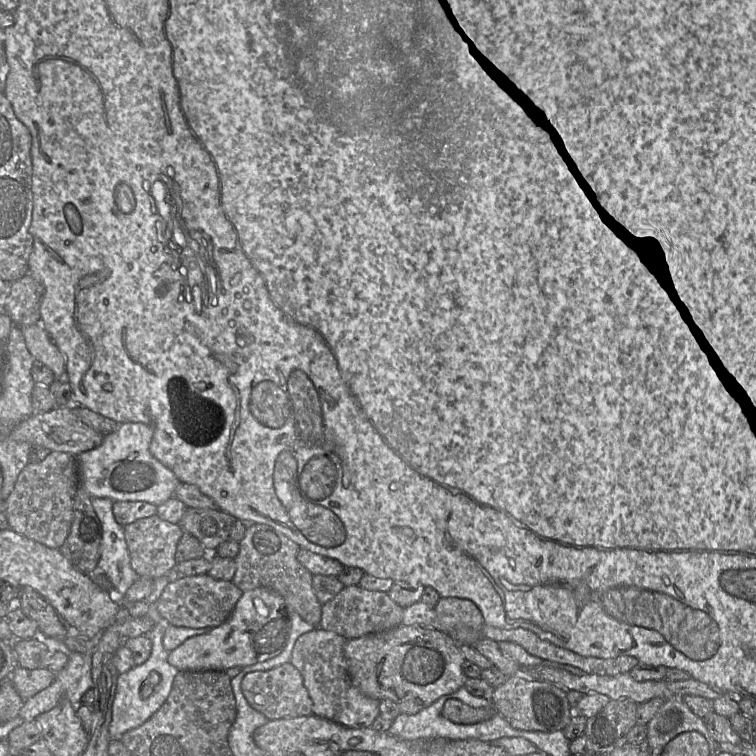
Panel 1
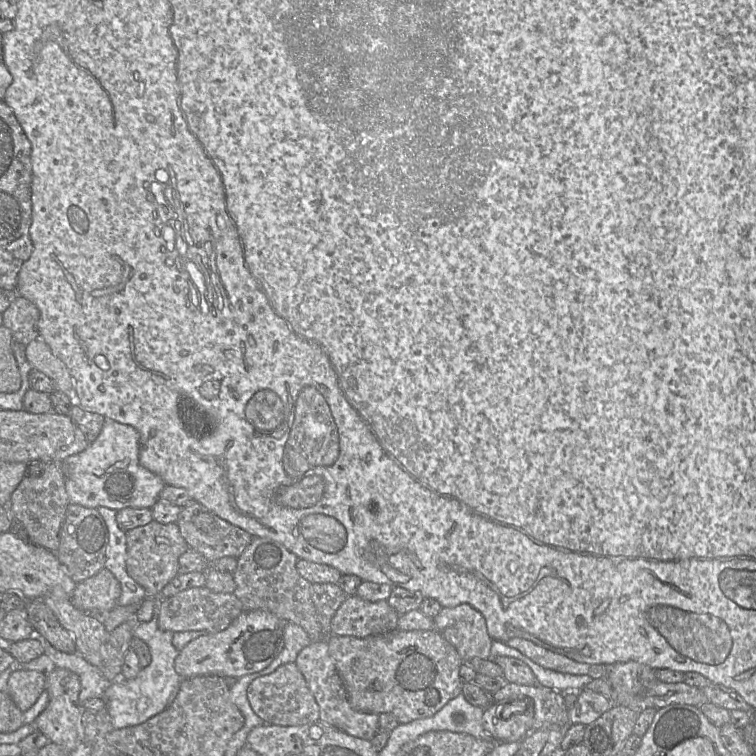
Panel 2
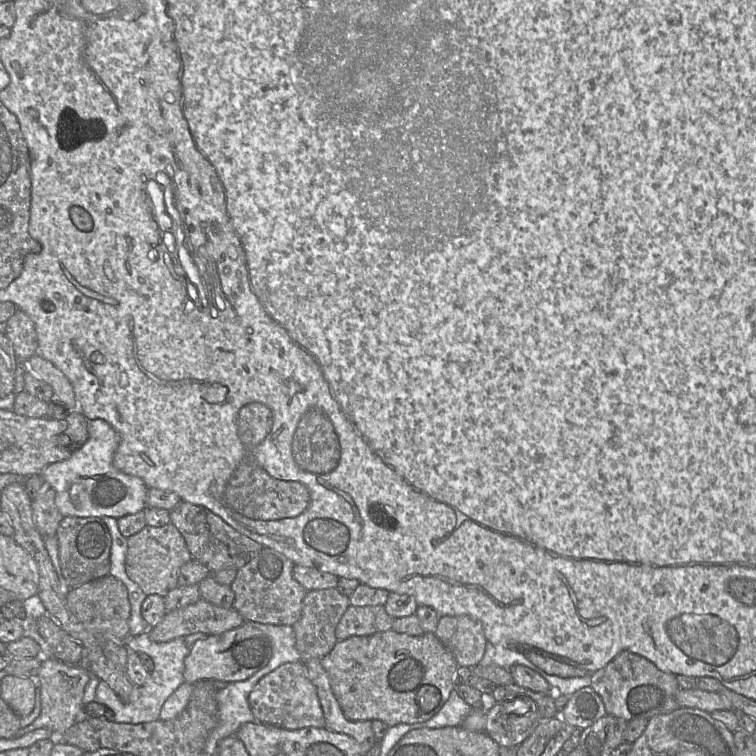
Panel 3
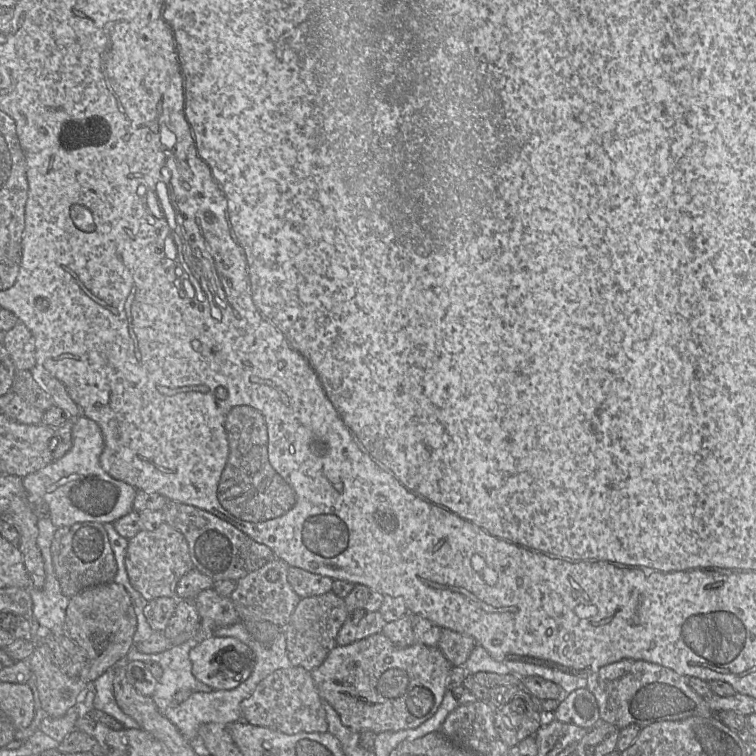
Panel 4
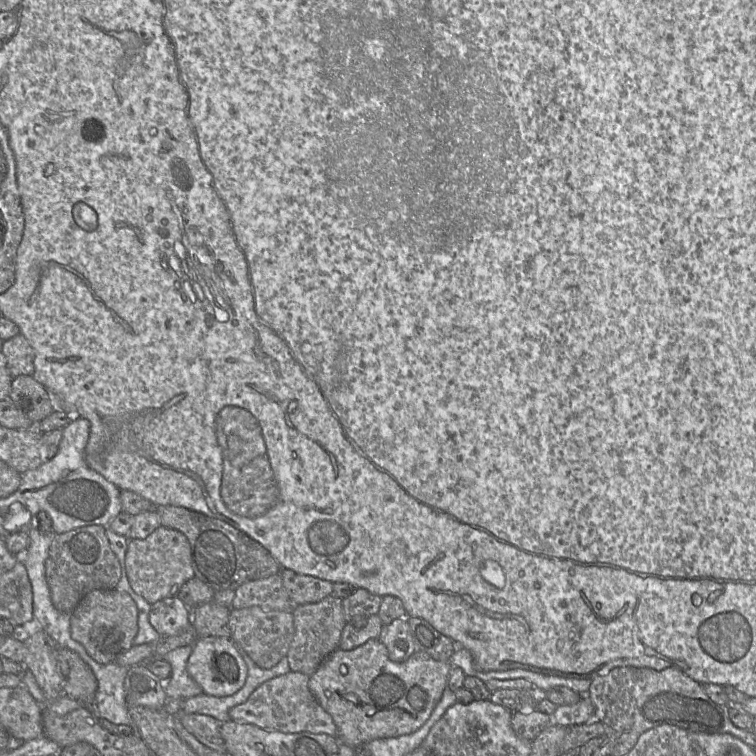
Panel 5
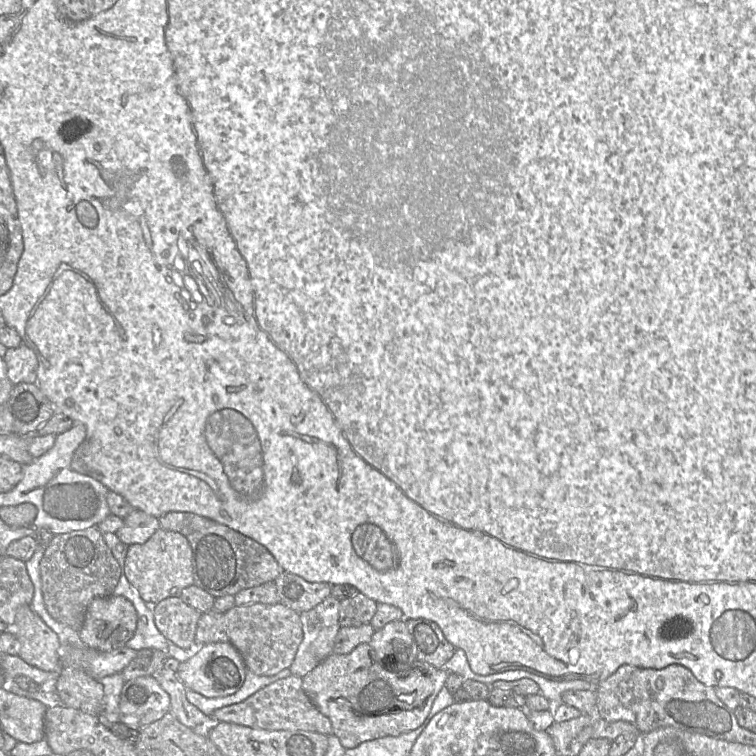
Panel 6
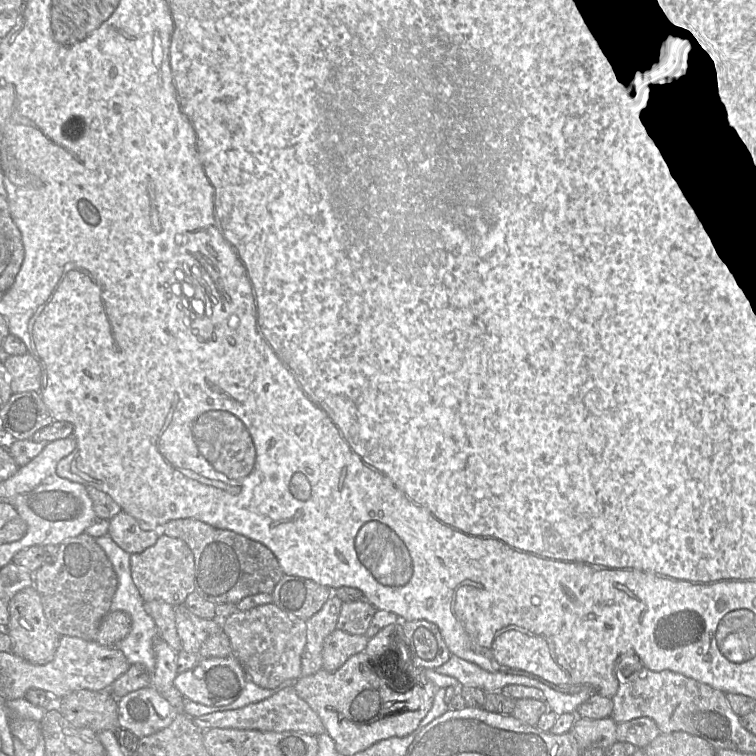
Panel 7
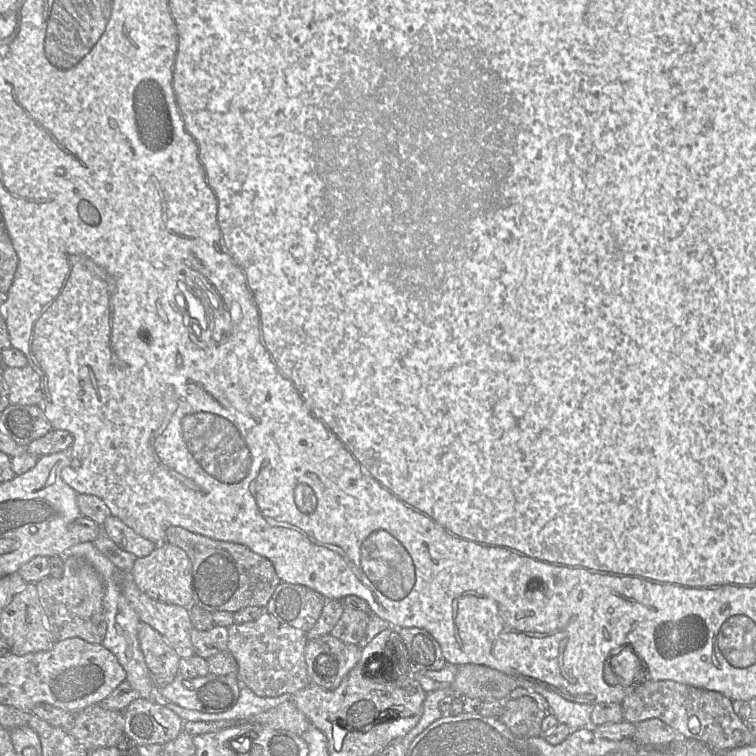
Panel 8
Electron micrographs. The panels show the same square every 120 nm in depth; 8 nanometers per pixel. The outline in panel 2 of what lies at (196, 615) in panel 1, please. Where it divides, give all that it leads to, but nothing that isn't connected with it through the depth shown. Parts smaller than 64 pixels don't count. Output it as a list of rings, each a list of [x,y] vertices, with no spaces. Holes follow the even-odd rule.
[[[205,586],[190,588],[161,601],[158,626],[173,633],[199,630],[216,633],[225,630],[243,611],[241,601],[233,593],[216,593]]]

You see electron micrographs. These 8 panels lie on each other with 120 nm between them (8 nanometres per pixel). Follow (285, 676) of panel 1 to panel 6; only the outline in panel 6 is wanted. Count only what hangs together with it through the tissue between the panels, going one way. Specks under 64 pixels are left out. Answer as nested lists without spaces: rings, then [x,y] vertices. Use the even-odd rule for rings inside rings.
[[[293,674],[268,684],[242,702],[216,710],[212,717],[216,720],[216,722],[230,722],[256,729],[306,730],[311,732],[318,732],[327,736],[333,734],[332,725],[329,718],[319,711],[319,709],[304,692],[302,688],[302,677],[295,676]]]

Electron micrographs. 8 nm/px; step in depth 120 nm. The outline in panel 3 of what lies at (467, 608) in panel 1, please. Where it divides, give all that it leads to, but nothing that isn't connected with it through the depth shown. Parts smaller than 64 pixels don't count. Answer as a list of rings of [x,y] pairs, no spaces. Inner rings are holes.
[[[467,615],[441,616],[434,634],[452,652],[459,666],[479,665],[487,645],[480,621]]]

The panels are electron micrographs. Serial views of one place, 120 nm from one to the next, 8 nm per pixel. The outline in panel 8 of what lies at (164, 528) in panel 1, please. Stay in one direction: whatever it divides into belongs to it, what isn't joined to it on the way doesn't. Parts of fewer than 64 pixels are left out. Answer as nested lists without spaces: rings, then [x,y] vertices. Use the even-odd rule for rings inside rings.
[[[169,542],[156,545],[145,557],[137,557],[131,574],[139,589],[153,599],[189,607],[193,603],[193,565],[187,553]]]

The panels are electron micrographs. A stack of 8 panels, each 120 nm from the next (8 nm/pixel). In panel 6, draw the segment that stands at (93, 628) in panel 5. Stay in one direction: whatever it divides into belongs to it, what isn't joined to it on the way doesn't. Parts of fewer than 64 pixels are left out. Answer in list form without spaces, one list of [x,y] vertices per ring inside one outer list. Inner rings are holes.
[[[97,597],[88,605],[78,633],[86,647],[109,652],[126,646],[135,634],[137,622],[137,611],[126,597]]]

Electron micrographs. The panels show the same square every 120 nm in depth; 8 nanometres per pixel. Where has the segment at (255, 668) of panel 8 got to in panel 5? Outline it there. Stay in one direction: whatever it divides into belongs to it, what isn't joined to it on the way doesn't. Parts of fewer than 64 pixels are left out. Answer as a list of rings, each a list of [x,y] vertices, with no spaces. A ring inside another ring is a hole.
[[[258,606],[232,608],[229,628],[230,638],[235,645],[240,645],[253,662],[264,669],[275,666],[287,656],[295,632],[292,611],[264,610]]]

